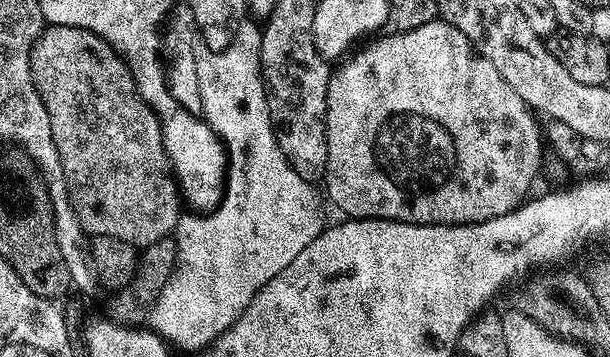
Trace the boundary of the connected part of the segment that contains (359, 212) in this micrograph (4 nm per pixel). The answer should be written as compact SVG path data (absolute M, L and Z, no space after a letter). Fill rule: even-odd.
M434 20L403 33L390 33L384 38L372 37L368 46L360 45L350 55L352 58L340 70L336 69L328 80L326 197L333 204L345 208L348 219L392 218L395 222L412 222L422 226L471 226L475 222L505 216L509 211L518 208L532 193L531 185L534 184L535 177L541 174L541 167L545 162L545 138L543 134L539 135L539 126L535 123L536 115L532 107L528 106L525 100L521 100L521 96L517 96L513 88L509 88L501 72L497 72L497 68L493 68L489 60L482 58L470 40L448 22Z

